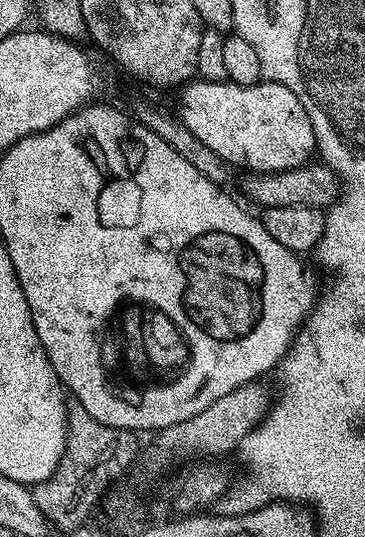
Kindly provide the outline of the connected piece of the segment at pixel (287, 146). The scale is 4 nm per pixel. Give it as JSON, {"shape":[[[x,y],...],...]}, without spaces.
{"shape":[[[197,78],[195,81],[183,84],[178,94],[180,94],[180,111],[178,110],[180,123],[186,125],[186,129],[190,129],[190,133],[194,133],[194,137],[202,141],[206,149],[218,153],[218,157],[222,157],[225,163],[233,168],[245,167],[243,169],[245,172],[265,175],[271,171],[289,171],[295,167],[305,166],[313,158],[316,151],[314,125],[310,125],[310,117],[302,101],[298,101],[298,97],[294,97],[294,93],[286,89],[286,85],[261,81],[243,87],[227,81],[211,83]]]}

